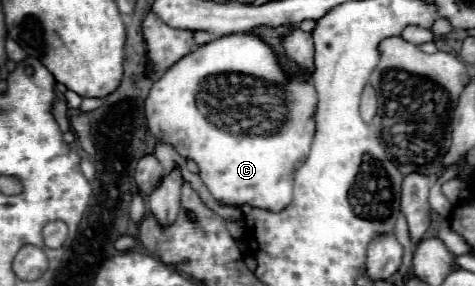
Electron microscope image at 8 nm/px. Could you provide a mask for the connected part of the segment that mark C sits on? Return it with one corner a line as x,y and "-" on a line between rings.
229,34
199,46
157,78
145,100
145,118
149,130
161,142
171,144
181,156
195,160
201,180
217,202
227,206
251,204
277,212
293,200
293,174
309,154
315,134
315,108
317,92
313,84
299,76
287,78
267,44
253,34

